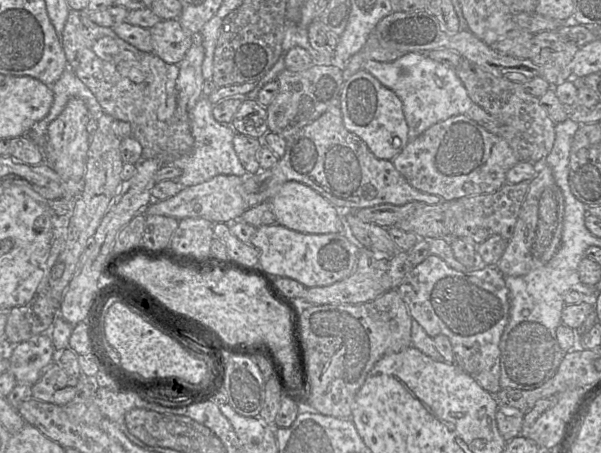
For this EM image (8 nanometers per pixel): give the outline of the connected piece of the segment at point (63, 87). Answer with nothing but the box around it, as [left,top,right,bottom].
[31,67,104,135]

